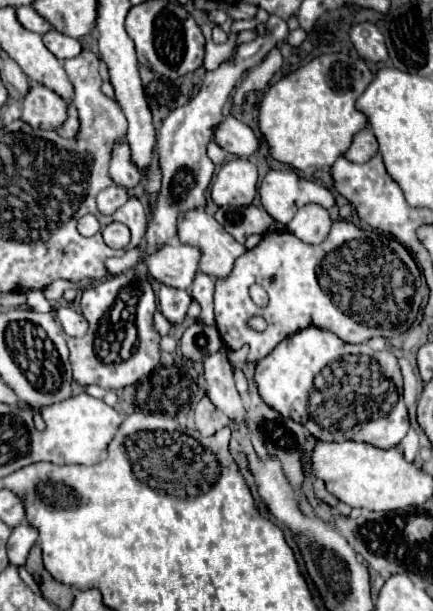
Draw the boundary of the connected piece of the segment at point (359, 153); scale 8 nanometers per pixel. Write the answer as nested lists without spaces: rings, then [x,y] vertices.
[[[364,127],[362,131],[358,131],[354,135],[352,145],[344,153],[344,157],[348,161],[352,161],[352,163],[366,163],[376,151],[378,151],[378,141],[376,141],[372,129],[370,127]]]

